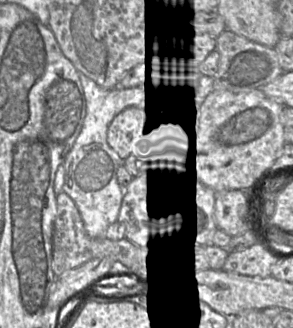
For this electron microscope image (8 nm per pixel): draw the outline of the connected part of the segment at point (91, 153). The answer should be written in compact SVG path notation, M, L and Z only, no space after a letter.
M79 73L79 77L87 112L82 131L63 163L66 170L63 191L75 202L87 234L91 238L106 238L107 228L118 221L125 195L125 190L118 182L118 169L124 160L108 144L108 127L125 109L141 108L151 113L149 91L129 91L120 87L106 90L82 73Z

